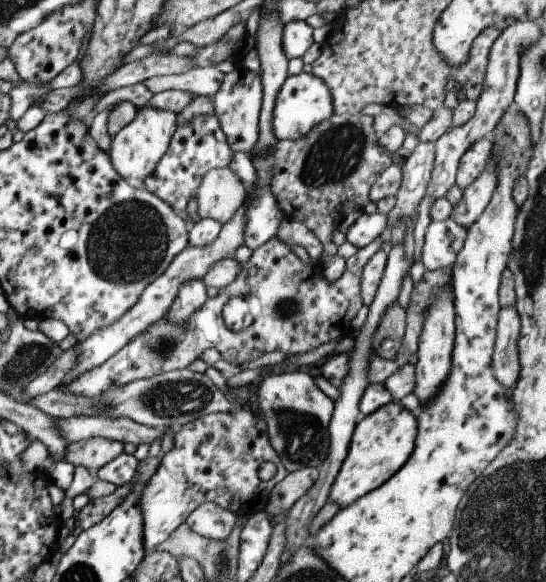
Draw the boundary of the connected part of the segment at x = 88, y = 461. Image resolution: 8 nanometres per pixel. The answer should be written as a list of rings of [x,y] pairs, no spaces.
[[[90,438],[90,440],[68,444],[67,456],[64,461],[76,466],[84,465],[88,470],[98,470],[106,466],[110,460],[120,456],[124,450],[122,442],[106,440],[105,438]]]

